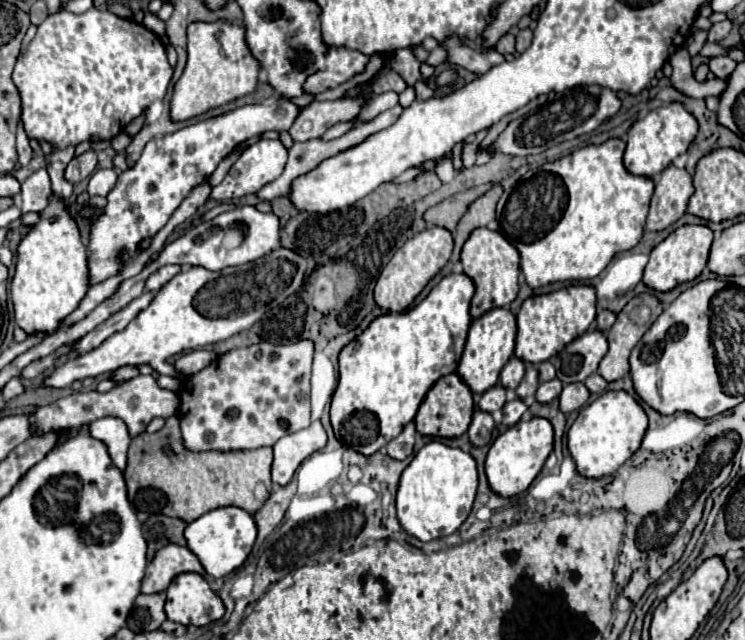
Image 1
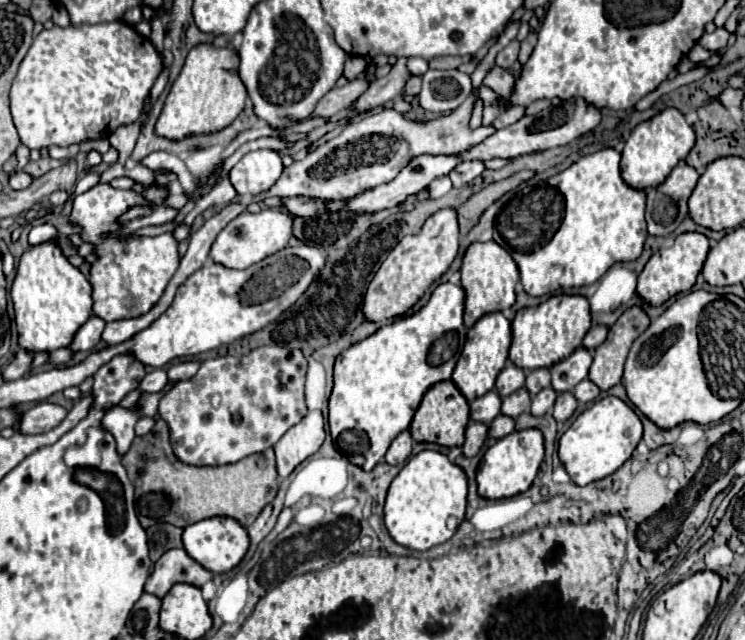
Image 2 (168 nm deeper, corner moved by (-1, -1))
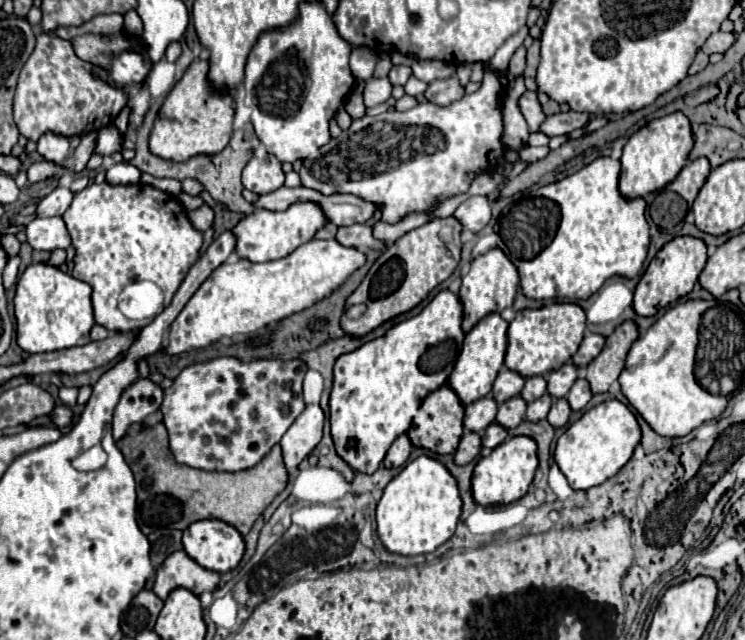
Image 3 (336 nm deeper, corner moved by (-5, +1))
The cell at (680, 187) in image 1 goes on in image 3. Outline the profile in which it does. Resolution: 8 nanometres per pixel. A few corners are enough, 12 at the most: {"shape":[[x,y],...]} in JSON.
{"shape":[[706,157],[690,161],[666,189],[692,205],[708,173]]}

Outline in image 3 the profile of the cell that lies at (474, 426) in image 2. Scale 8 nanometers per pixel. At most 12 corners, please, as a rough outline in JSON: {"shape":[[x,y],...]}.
{"shape":[[464,431],[454,453],[456,465],[468,465],[480,455],[480,435]]}

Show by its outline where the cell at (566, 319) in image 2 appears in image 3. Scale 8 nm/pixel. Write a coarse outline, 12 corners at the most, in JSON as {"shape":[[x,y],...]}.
{"shape":[[574,303],[524,309],[508,327],[504,365],[546,375],[586,331]]}

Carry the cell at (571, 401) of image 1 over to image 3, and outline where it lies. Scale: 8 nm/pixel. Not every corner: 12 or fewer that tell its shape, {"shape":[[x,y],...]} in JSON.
{"shape":[[556,399],[546,419],[554,429],[570,419],[566,399]]}

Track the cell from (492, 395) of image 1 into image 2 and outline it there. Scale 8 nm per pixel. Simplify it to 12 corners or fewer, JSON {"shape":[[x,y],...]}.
{"shape":[[488,391],[470,403],[470,419],[490,425],[502,407]]}

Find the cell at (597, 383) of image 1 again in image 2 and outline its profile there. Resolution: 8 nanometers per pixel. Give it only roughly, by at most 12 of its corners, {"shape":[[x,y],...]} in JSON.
{"shape":[[584,379],[574,391],[580,403],[594,401],[600,395],[600,389]]}

